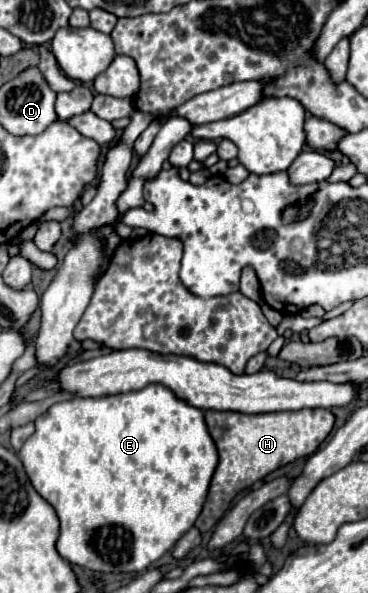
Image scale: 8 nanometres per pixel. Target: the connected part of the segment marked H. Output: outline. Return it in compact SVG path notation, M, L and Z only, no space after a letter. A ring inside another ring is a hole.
M209 409L205 411L205 423L219 451L219 465L213 473L203 511L195 523L201 533L211 531L217 525L239 491L299 457L313 455L333 429L335 417L329 409L299 409L257 415Z

